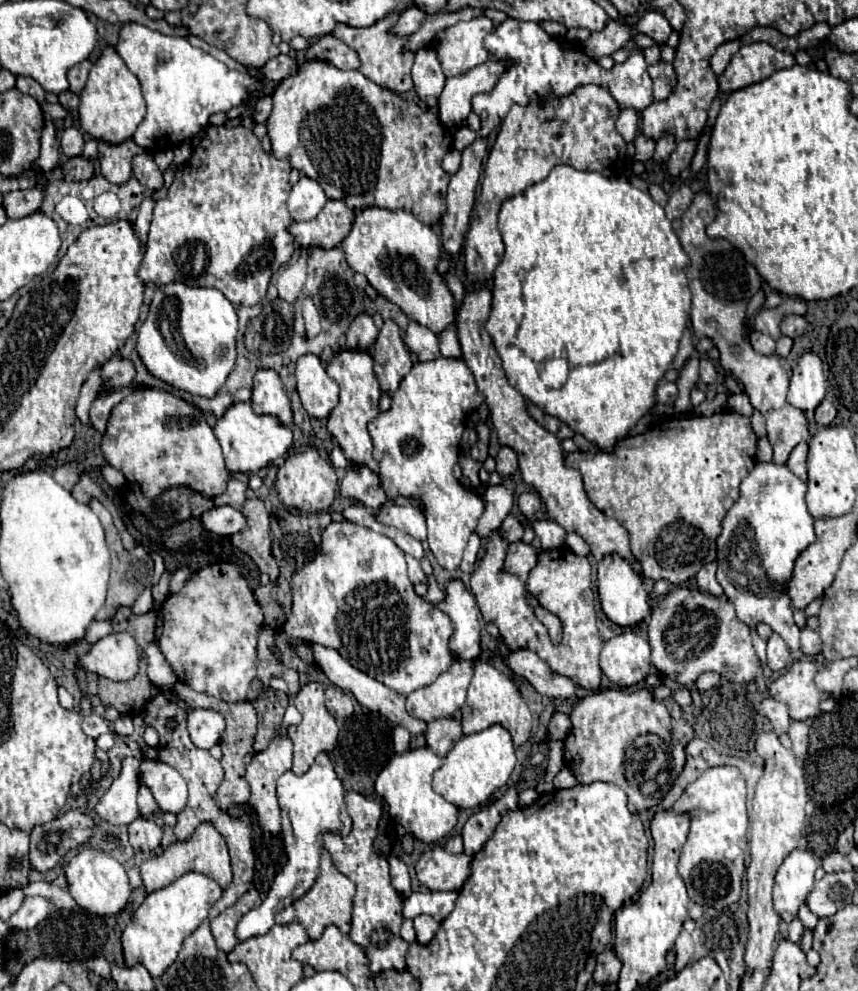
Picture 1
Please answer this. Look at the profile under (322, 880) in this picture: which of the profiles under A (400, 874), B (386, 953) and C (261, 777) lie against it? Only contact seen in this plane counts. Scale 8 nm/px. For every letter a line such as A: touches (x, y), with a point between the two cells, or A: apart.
A: apart
B: touches (350, 881)
C: apart

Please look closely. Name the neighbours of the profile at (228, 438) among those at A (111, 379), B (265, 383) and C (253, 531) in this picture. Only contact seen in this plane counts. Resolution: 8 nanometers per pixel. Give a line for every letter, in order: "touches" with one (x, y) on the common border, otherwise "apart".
A: apart
B: touches (268, 415)
C: apart

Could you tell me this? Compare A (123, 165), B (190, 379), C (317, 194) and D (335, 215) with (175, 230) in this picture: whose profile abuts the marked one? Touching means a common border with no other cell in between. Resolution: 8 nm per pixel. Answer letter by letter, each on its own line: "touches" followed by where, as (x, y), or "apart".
A: apart
B: touches (200, 286)
C: touches (286, 205)
D: touches (291, 233)

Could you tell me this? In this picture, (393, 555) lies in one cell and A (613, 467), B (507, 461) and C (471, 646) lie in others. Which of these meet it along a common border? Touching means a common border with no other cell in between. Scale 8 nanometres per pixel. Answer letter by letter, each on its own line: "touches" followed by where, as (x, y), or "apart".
A: apart
B: apart
C: touches (452, 629)

